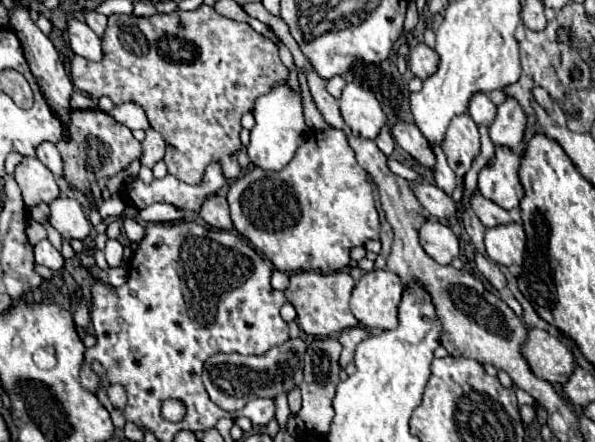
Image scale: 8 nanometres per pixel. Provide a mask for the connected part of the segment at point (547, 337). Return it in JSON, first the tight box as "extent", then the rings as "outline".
{"extent":[523,329,577,385],"outline":[[[541,329],[529,331],[529,339],[523,345],[523,357],[539,379],[553,385],[563,385],[577,367],[573,349],[563,343],[561,337]]]}

